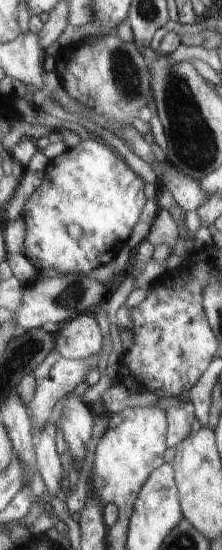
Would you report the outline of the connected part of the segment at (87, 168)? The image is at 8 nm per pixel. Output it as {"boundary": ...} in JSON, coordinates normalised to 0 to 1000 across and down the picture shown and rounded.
{"boundary":[[[432,247],[387,251],[347,269],[297,275],[216,296],[203,331],[135,358],[113,376],[126,431],[113,464],[171,491],[212,489],[239,498],[338,493],[410,496],[505,480],[586,442],[608,416],[658,389],[667,355],[658,325],[622,318],[514,265],[491,265]]]}

